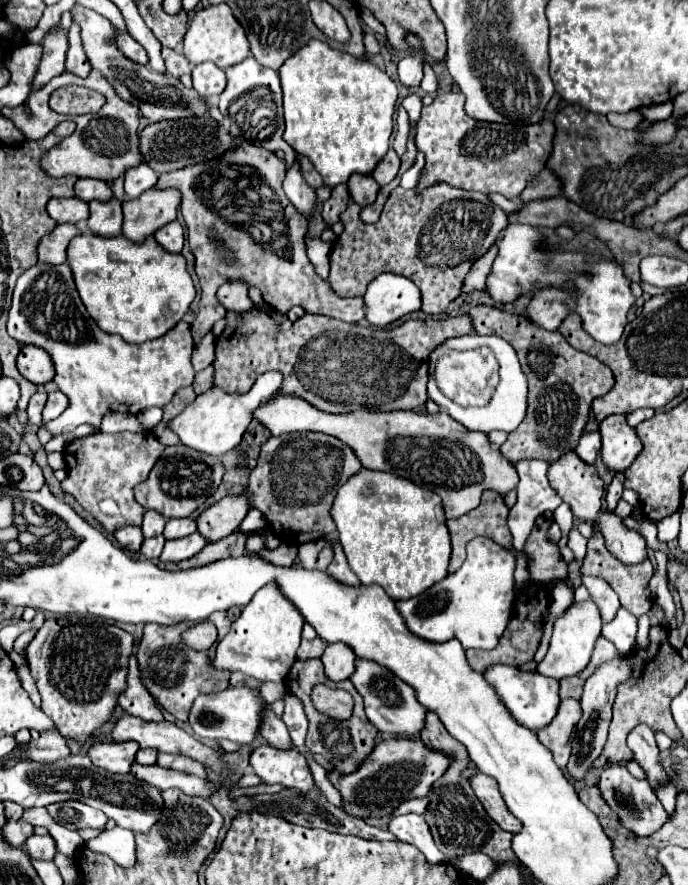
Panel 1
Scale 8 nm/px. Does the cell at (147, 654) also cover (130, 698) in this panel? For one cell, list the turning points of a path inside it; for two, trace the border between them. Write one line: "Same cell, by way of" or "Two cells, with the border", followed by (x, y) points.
Two cells, with the border (136, 655), (141, 674), (140, 678), (145, 691), (152, 695), (156, 704), (163, 709), (163, 713), (167, 716)

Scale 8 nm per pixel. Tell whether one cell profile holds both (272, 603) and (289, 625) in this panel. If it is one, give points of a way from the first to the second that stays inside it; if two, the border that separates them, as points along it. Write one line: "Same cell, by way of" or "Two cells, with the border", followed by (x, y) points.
Same cell, by way of (276, 616)

